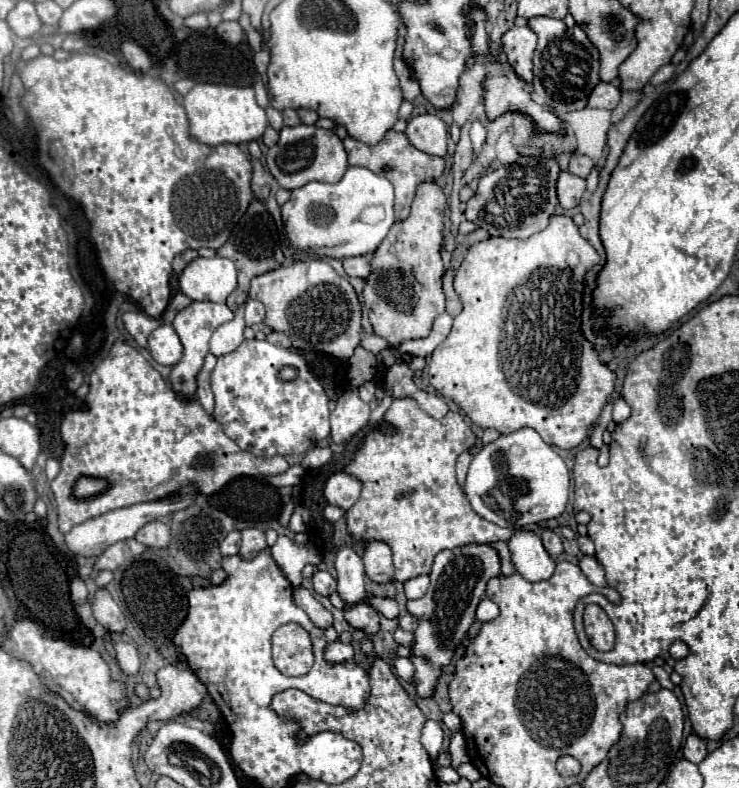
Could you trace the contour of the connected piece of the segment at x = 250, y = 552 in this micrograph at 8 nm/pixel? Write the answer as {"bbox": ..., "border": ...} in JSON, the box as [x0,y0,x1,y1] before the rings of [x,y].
{"bbox":[239,529,267,559],"border":[[[245,529],[241,531],[241,549],[239,549],[239,557],[241,559],[253,559],[255,555],[259,555],[261,551],[267,549],[265,543],[265,533],[259,529]]]}

